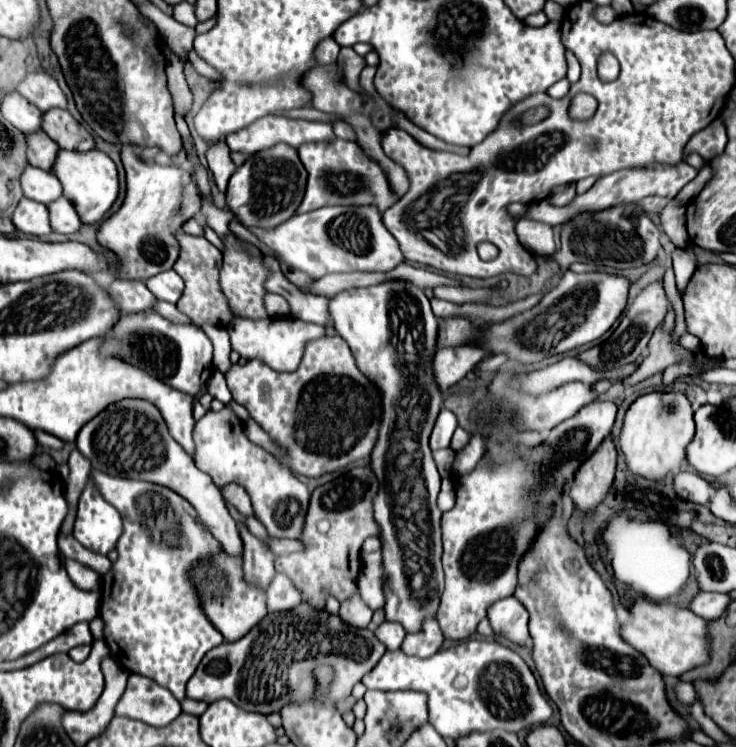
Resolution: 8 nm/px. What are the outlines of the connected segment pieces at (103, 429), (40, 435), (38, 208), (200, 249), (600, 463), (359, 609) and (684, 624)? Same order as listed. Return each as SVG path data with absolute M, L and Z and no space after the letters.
M124 399L124 401L108 405L108 409L98 413L80 429L76 447L86 459L90 459L92 469L96 471L102 471L114 477L150 481L176 491L200 513L198 519L222 543L226 553L230 555L242 553L242 541L236 529L236 521L228 513L228 507L220 489L212 483L212 479L204 471L196 467L194 459L188 453L184 453L184 449L170 437L160 411L150 401Z
M34 431L36 433L36 439L38 439L38 443L44 447L44 449L62 449L64 447L64 443L58 439L58 437L54 437L54 435L48 435L48 433L44 433L44 431Z
M26 197L16 207L12 221L14 221L18 231L34 235L34 237L42 237L42 235L50 235L52 233L48 207L42 205L42 203L36 203L32 199L26 199Z
M178 233L180 243L180 257L174 263L174 271L184 279L186 289L176 303L180 313L190 317L190 321L198 327L202 325L216 325L216 327L228 327L232 319L236 317L228 305L228 297L224 297L224 291L220 289L220 265L222 265L222 251L218 251L208 239L204 237L192 237L186 233Z
M608 437L590 459L586 459L576 473L576 479L570 487L570 499L574 507L584 515L594 511L608 495L614 483L616 469L616 449Z
M356 591L348 601L340 603L340 617L354 625L354 627L368 627L370 619L372 619L372 609L362 601L360 591Z
M638 599L632 609L632 621L622 625L622 637L638 649L662 675L680 677L682 673L702 667L710 661L710 631L708 621L668 603L650 603L648 599Z

